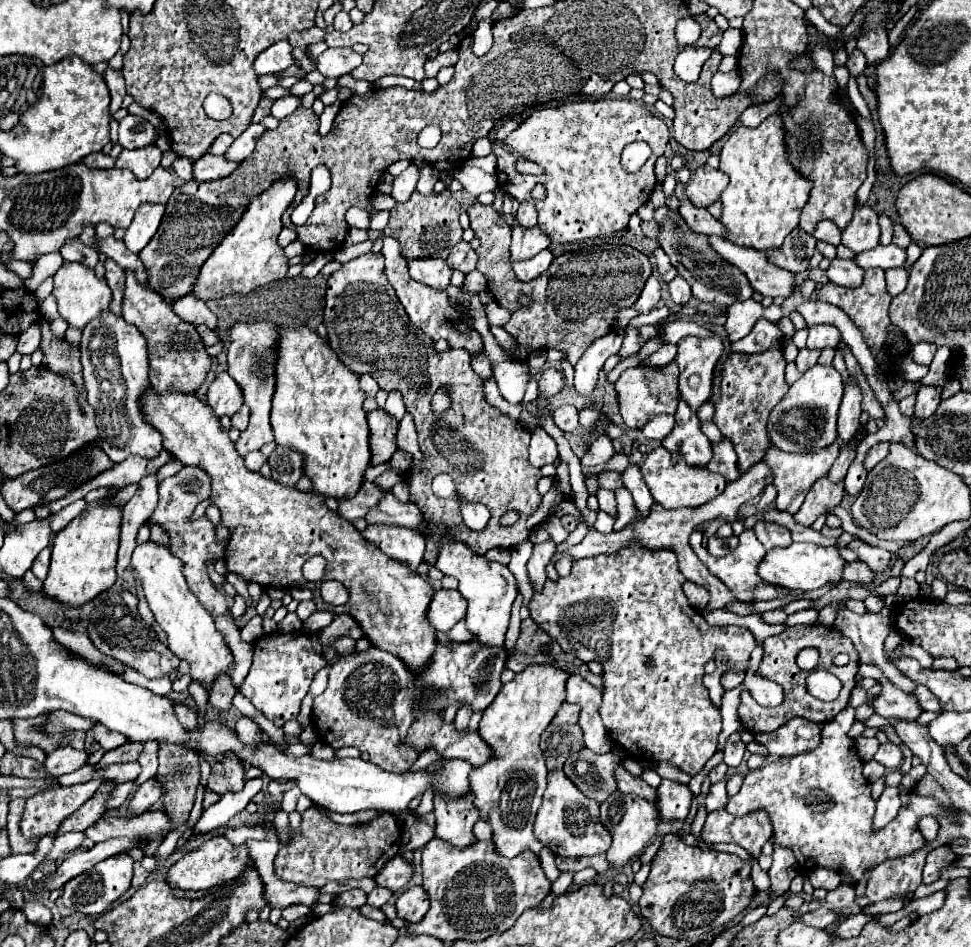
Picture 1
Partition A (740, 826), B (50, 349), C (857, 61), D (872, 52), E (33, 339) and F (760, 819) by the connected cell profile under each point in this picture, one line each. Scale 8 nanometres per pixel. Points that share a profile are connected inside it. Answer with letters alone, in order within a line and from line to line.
A F
B
C
D
E

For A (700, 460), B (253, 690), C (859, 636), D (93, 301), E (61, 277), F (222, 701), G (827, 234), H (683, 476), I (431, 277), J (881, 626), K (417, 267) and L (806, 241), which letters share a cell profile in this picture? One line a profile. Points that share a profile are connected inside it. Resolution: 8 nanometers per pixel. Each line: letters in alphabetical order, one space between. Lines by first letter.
A
B
C J
D E
F
G
H
I K
L

